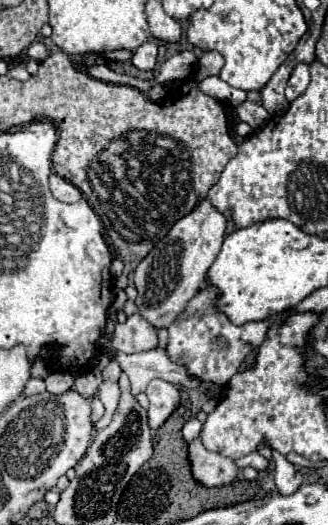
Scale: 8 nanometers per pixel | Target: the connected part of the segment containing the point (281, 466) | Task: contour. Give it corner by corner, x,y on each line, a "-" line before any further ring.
273,451
273,461
275,461
275,485
281,495
291,495
299,485
303,483
301,473
281,455

